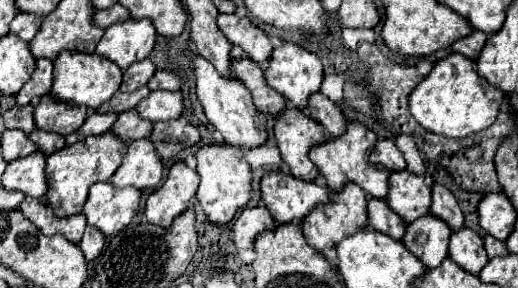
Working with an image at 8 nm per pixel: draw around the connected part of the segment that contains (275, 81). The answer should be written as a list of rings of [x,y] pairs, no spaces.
[[[282,41],[278,47],[272,49],[272,55],[270,55],[266,69],[264,69],[264,77],[266,77],[268,85],[272,89],[276,89],[278,93],[282,93],[286,99],[290,99],[294,103],[294,107],[304,109],[308,95],[320,91],[322,61],[314,53],[302,49],[300,45],[296,45],[292,41]]]

